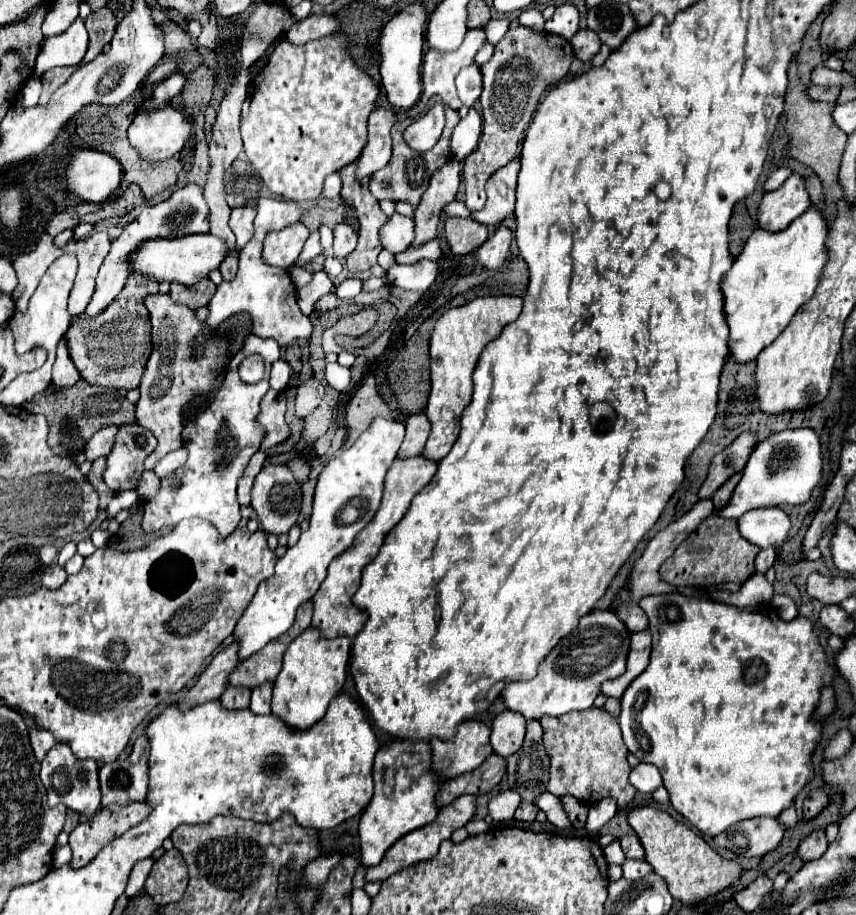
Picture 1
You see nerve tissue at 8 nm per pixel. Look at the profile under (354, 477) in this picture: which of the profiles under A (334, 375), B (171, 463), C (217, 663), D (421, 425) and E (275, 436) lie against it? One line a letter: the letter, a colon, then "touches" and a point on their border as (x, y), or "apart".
A: apart
B: apart
C: touches (238, 649)
D: touches (403, 438)
E: apart

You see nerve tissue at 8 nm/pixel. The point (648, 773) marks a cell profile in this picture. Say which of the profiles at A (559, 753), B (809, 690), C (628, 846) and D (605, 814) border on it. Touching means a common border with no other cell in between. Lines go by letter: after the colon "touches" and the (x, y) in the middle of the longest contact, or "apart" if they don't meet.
A: touches (631, 783)
B: touches (657, 768)
C: apart
D: apart

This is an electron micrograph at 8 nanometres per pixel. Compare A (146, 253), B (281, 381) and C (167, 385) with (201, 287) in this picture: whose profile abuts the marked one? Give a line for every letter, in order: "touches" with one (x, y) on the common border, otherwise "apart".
A: touches (189, 285)
B: apart
C: touches (180, 303)

